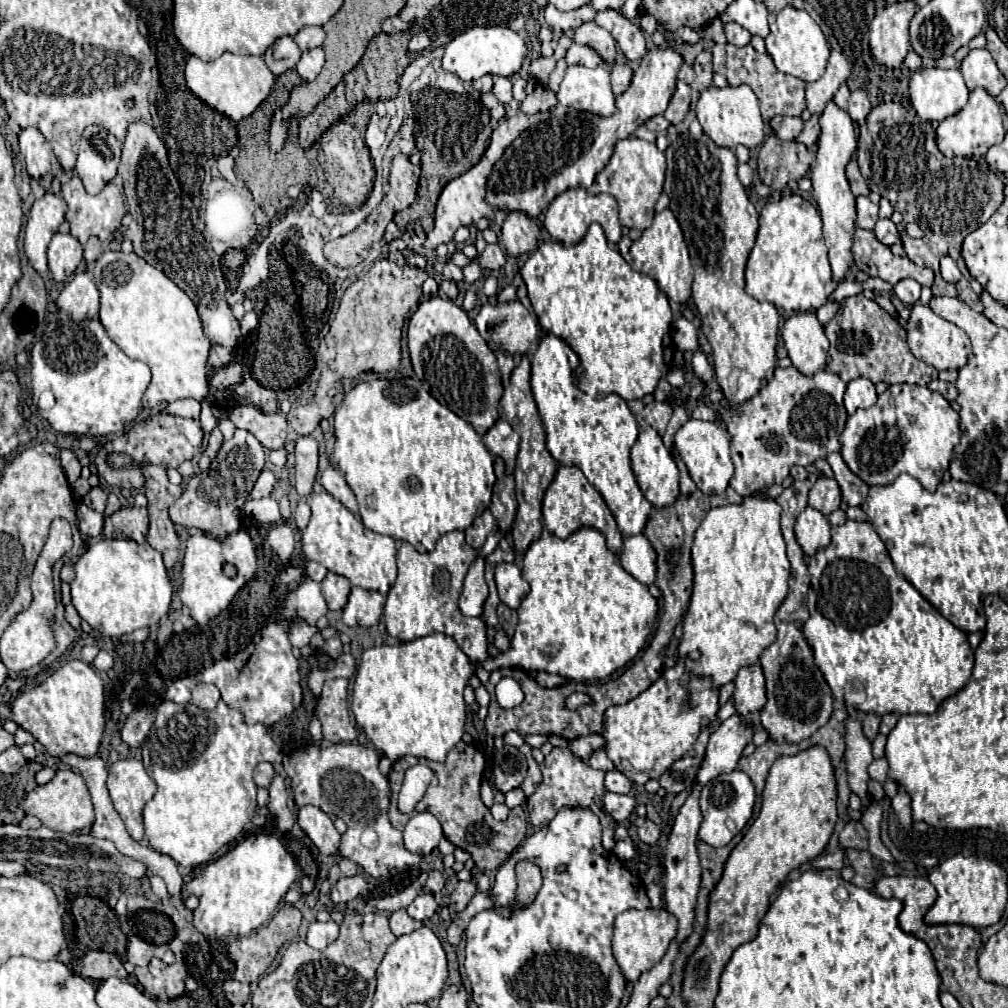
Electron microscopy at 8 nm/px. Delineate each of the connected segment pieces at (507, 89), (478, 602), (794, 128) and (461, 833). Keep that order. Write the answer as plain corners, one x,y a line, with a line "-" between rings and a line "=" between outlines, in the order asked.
493,77
495,85
493,85
493,93
495,97
501,101
501,103
509,103
513,97
511,97
511,79
507,77
=
477,555
477,559
471,563
471,567
465,575
465,585
463,585
463,591
459,597
459,607
465,615
481,615
483,601
487,597
483,567
485,567
485,559
481,555
=
775,115
771,121
769,121
771,129
775,131
775,135
783,141
793,141
801,129
803,129
803,121
801,117
787,117
787,115
=
459,741
447,755
447,759
443,763
427,763
433,767
435,777
425,793
425,797
421,799
421,803
415,807
410,814
403,814
397,811
397,793
403,781
403,773
417,765
419,759
417,757
403,757
399,761
393,763
393,769
389,773
389,785
391,785
391,805
389,805
389,821
395,829
403,829
409,819
418,812
429,811
433,813
439,823
443,825
443,833
445,837
455,845
461,847
465,851
471,853
471,857
475,859
475,865
481,871
491,871
497,869
501,865
501,859
507,859
507,855
513,853
513,849
525,839
527,833
527,817
525,811
521,807
515,807
509,811
507,821
495,821
493,815
489,813
489,809
483,805
480,797
481,780
483,780
483,767
485,767
485,759
483,755
473,747
467,745
465,741

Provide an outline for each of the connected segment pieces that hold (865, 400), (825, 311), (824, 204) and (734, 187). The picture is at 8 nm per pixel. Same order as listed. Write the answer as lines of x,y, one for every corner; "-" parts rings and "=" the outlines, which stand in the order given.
855,379
847,385
845,391
845,409
849,415
853,415
859,407
871,407
877,401
875,385
869,379
=
829,301
829,303
825,303
821,309
817,309
817,319
819,319
819,323
821,323
821,325
827,325
827,323
835,317
837,309
839,309
839,303
833,303
833,301
=
827,101
825,111
819,119
821,135
819,135
819,149
817,149
817,165
811,169
811,181
813,181
813,197
817,201
821,219
823,219
823,237
825,245
829,249
829,261
833,269
835,281
841,281
847,273
847,267
853,261
851,255
851,239
855,231
855,195
849,189
845,167
851,161
857,145
855,135
855,123
849,117
849,113
841,107
837,107
833,101
=
691,133
681,135
673,141
667,151
667,171
665,171
665,193
671,199
669,209
677,217
693,265
693,301
701,315
701,331
711,343
711,357
715,367
715,381
719,383
731,409
747,403
765,383
773,377
777,367
777,333
779,333
779,311
773,305
763,305
755,301
745,291
745,263
757,239
759,215
749,201
745,187
737,177
737,157
731,149
717,147
707,135
695,139

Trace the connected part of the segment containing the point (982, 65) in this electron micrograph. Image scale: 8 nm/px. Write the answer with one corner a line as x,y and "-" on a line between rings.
971,49
961,63
961,73
969,89
985,87
993,97
997,97
1007,85
1007,79
997,69
989,49

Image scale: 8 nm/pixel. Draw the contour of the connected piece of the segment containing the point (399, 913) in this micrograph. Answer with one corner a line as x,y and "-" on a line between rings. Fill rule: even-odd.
397,909
395,913
391,913
389,925
391,925
391,931
393,931
395,937
405,935
405,933
411,933
411,931
415,931
415,929
421,927
421,923
415,921
415,919
411,919
405,909

